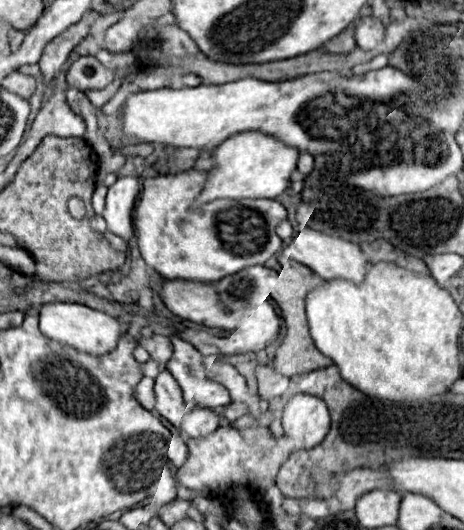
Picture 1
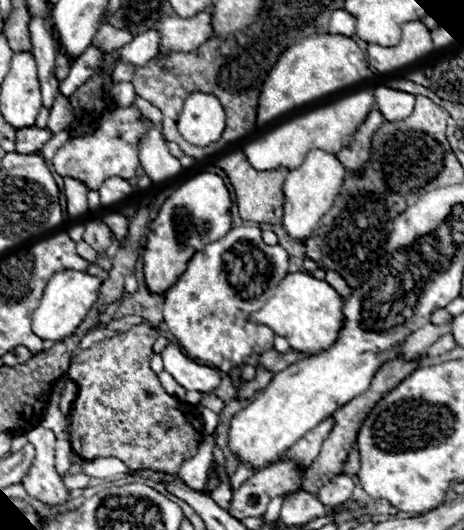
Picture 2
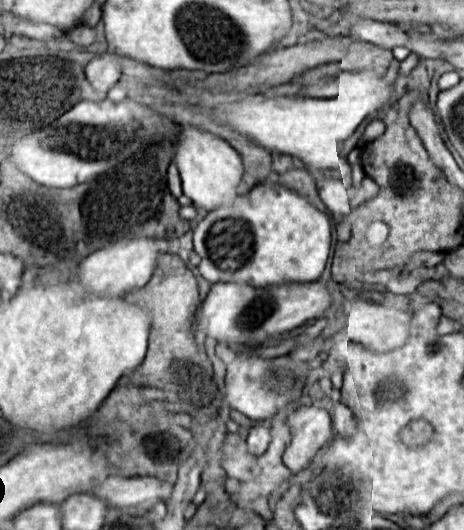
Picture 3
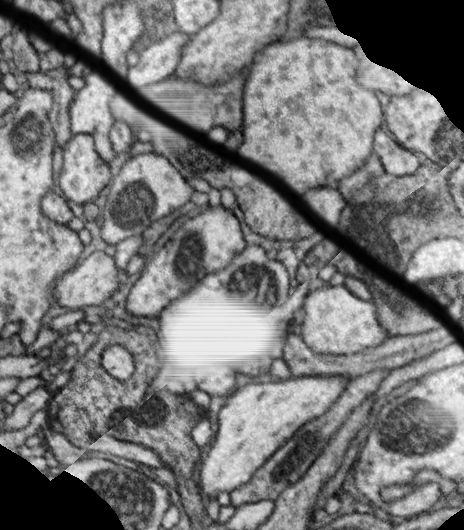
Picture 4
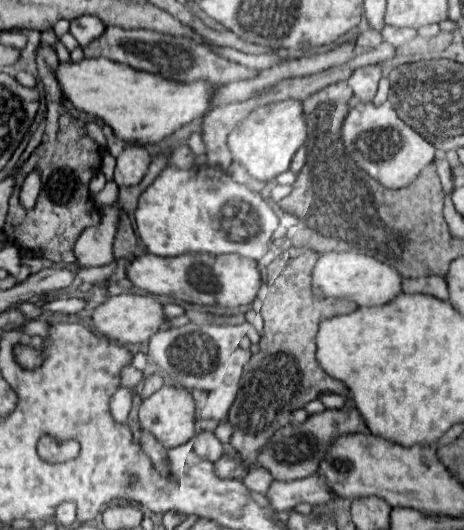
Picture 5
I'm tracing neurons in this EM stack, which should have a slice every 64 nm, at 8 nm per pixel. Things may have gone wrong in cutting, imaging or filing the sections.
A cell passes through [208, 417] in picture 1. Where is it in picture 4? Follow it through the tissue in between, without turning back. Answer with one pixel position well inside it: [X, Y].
[121, 137]

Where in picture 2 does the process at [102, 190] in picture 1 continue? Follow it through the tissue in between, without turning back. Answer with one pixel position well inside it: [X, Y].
[171, 387]

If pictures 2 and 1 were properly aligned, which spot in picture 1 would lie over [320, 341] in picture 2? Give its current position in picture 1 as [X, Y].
[245, 138]

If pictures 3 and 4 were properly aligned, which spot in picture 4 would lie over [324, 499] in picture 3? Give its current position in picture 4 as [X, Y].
[33, 128]

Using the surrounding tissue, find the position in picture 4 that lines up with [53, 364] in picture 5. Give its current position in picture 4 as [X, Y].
[14, 284]

